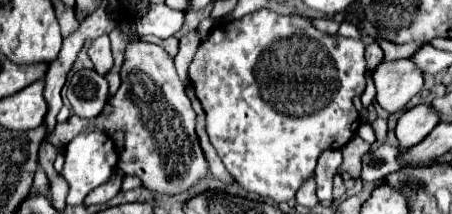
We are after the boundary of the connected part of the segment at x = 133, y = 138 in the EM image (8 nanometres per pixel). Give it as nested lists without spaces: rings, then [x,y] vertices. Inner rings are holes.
[[[128,17],[120,23],[120,29],[128,39],[124,51],[122,65],[122,85],[110,95],[108,103],[112,107],[110,113],[100,113],[94,119],[82,119],[72,115],[66,123],[58,123],[54,133],[50,135],[50,143],[54,147],[66,145],[78,133],[84,131],[100,131],[106,135],[124,133],[124,153],[120,155],[118,167],[126,175],[136,175],[142,181],[142,187],[164,193],[178,195],[196,185],[202,177],[210,173],[208,159],[202,153],[198,135],[194,131],[196,111],[190,105],[190,99],[184,93],[184,85],[174,71],[174,61],[168,57],[160,45],[142,41],[136,35],[134,17]]]

